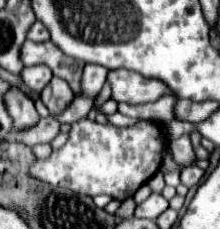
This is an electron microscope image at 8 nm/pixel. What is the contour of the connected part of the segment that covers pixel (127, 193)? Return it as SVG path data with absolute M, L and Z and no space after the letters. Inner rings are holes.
M81 119L71 125L65 147L53 151L49 159L37 159L31 165L31 175L81 195L95 197L105 193L111 199L125 201L157 173L163 147L165 137L157 123L141 121L133 127L113 127Z

